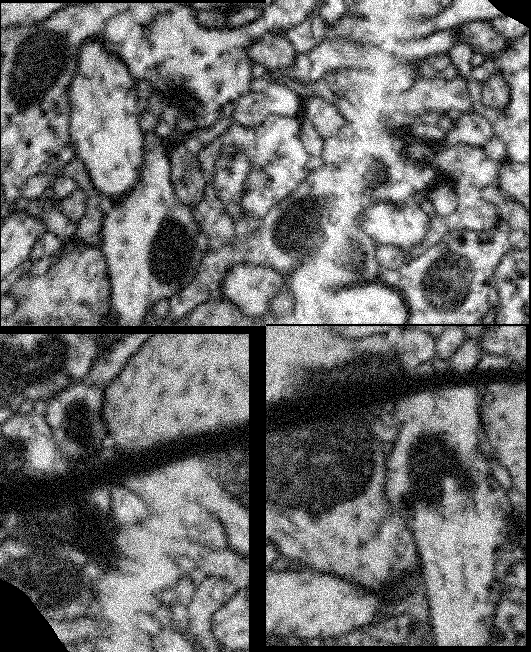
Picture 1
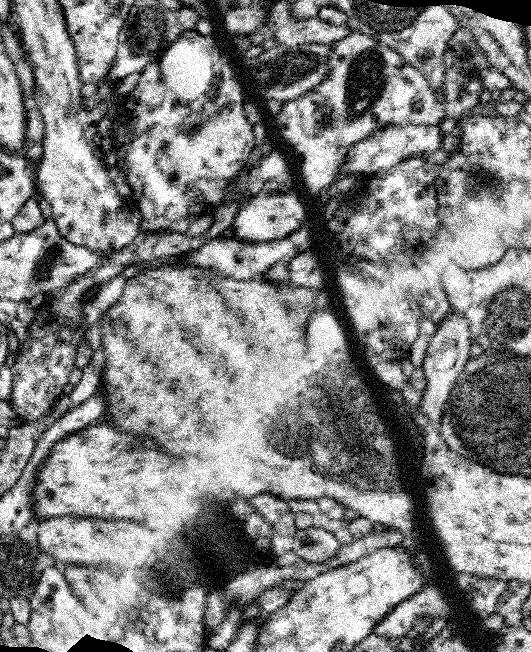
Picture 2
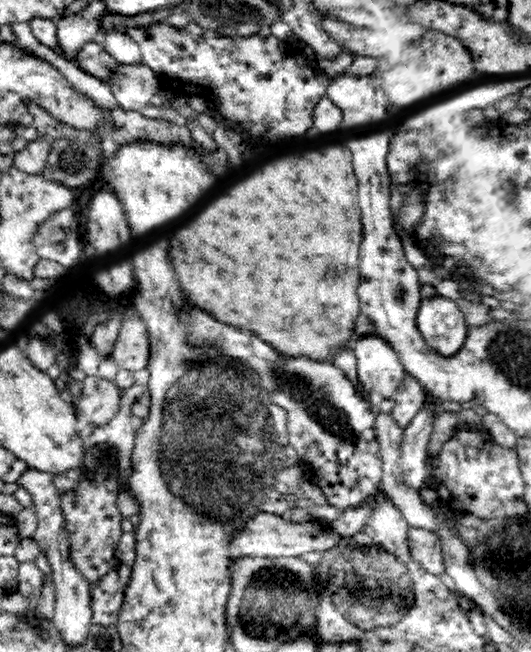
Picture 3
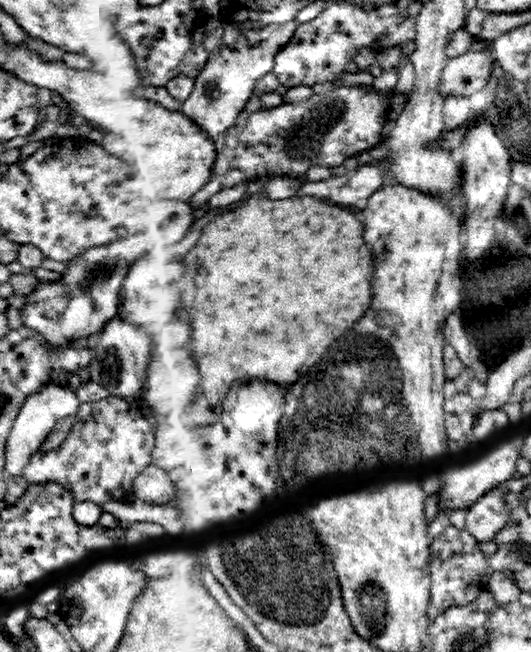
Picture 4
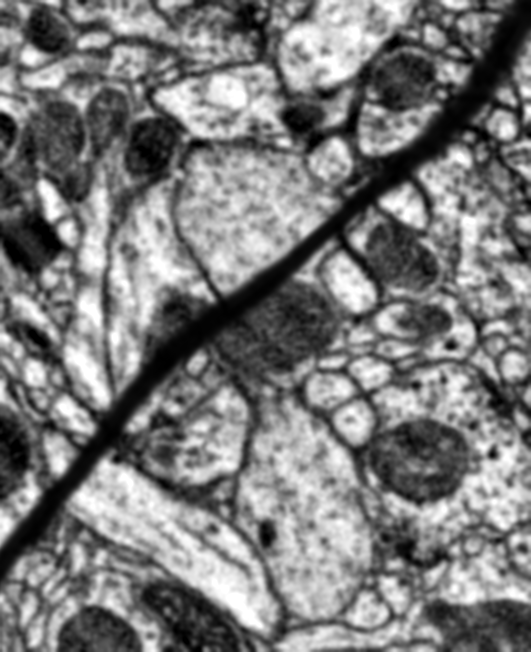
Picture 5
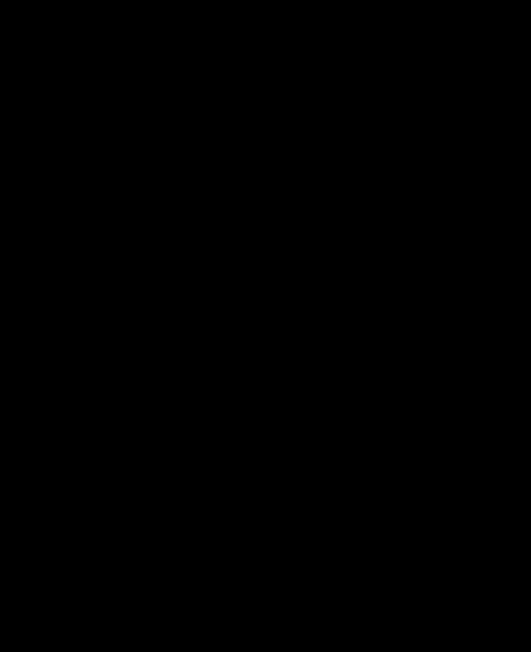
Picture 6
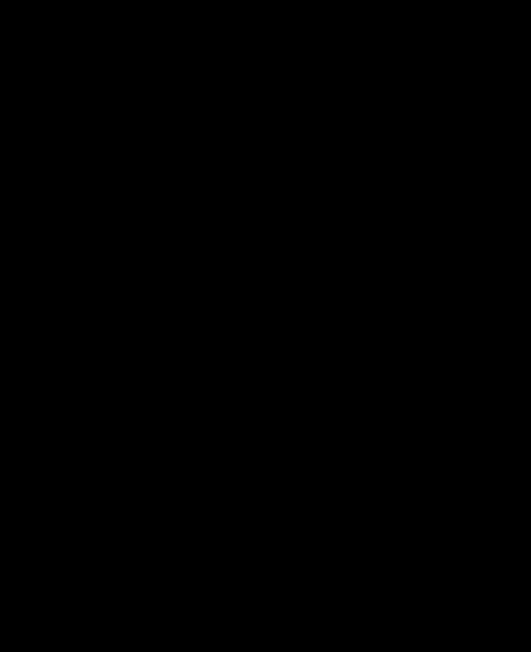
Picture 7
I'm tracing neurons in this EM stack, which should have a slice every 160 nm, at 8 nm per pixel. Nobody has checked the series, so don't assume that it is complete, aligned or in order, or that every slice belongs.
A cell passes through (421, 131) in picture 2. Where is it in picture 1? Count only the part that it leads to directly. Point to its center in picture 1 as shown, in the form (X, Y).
(399, 225)

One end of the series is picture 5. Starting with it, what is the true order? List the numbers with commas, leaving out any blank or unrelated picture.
5, 1, 4, 2, 3

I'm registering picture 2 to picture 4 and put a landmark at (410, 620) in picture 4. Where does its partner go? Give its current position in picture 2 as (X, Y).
(522, 561)

